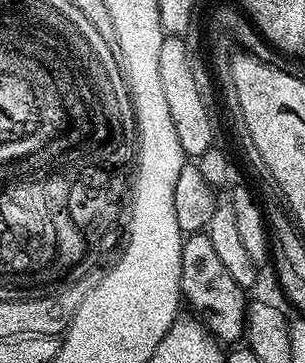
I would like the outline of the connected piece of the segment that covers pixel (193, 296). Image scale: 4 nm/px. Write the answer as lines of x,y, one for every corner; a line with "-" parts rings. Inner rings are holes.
206,232
189,234
184,237
181,248
181,298
192,306
194,313
205,323
208,330
223,344
235,344
244,337
247,325
247,307
244,287
233,280
229,268
221,264
213,244

